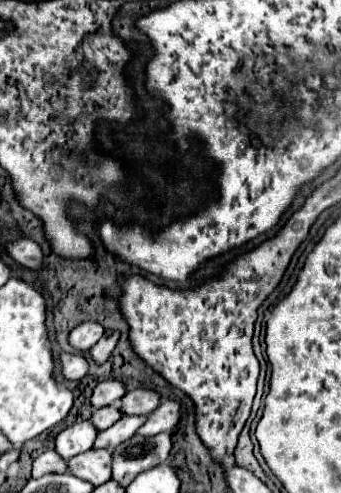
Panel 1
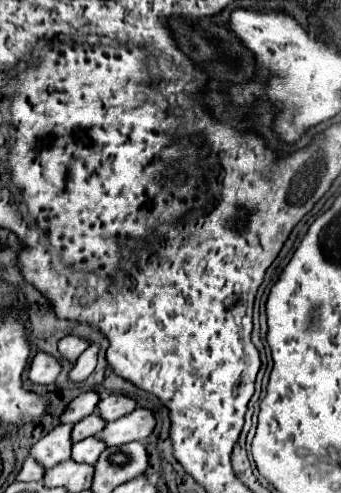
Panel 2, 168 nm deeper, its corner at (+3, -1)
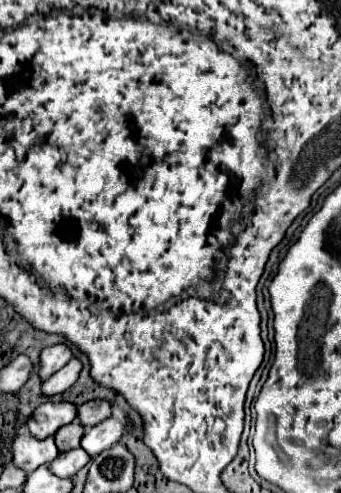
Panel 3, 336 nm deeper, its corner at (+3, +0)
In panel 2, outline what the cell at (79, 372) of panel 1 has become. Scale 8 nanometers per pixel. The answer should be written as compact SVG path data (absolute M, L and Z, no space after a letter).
M37 352L29 366L29 380L33 384L53 384L59 372L61 372L61 364L53 356L45 352Z

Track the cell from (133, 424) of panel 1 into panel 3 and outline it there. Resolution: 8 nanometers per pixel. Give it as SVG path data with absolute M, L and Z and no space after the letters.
M77 447L77 449L71 449L71 451L63 451L59 455L59 459L55 459L55 463L51 463L49 467L59 477L73 477L89 461L91 461L91 455L87 455L87 451L83 451L81 447Z

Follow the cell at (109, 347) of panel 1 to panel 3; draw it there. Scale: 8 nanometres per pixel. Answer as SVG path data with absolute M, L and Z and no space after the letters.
M71 359L63 369L59 369L55 375L51 375L45 383L43 383L43 393L45 395L57 395L57 393L65 393L77 379L81 373L83 365L79 359Z

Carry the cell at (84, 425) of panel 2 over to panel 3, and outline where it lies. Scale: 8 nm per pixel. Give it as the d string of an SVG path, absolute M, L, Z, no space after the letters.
M69 423L69 425L63 425L57 433L55 433L55 439L59 443L59 449L61 451L67 451L67 449L75 449L79 447L81 439L83 439L83 433L85 433L85 425L79 425L79 423Z

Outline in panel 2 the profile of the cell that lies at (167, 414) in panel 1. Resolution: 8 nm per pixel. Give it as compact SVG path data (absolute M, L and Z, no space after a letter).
M135 408L121 420L107 422L97 438L105 440L105 446L121 446L133 440L145 440L155 428L155 416L151 410Z

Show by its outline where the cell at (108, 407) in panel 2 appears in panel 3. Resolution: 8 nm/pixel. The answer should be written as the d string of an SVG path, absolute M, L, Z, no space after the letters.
M93 399L93 401L87 401L79 407L79 417L85 427L91 427L91 425L105 421L111 413L113 413L113 407L105 399Z

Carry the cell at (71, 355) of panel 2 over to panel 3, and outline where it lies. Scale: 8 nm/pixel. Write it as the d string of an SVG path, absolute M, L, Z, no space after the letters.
M51 345L51 347L45 347L41 351L41 379L45 381L47 377L51 377L55 371L59 371L63 365L67 365L67 361L73 357L71 349L67 345Z

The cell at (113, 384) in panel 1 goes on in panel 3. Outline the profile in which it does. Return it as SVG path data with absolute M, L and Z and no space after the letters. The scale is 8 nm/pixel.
M69 401L61 403L43 403L33 411L33 417L27 421L27 429L35 437L49 437L57 433L59 427L71 423L77 417L77 405Z

